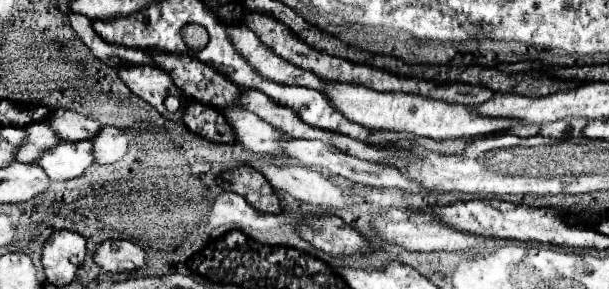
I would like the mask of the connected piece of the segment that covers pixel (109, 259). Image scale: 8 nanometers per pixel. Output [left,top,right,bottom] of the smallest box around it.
[94,239,146,273]

